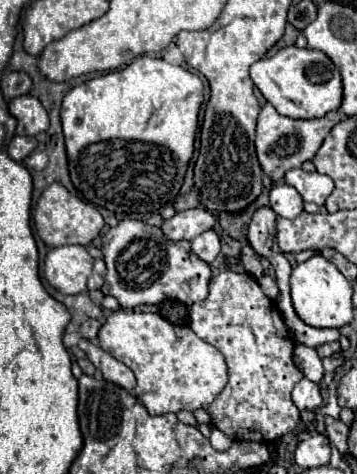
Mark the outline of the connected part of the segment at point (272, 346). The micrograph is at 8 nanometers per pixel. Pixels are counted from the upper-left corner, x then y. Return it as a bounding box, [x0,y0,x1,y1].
[189,271,302,443]

